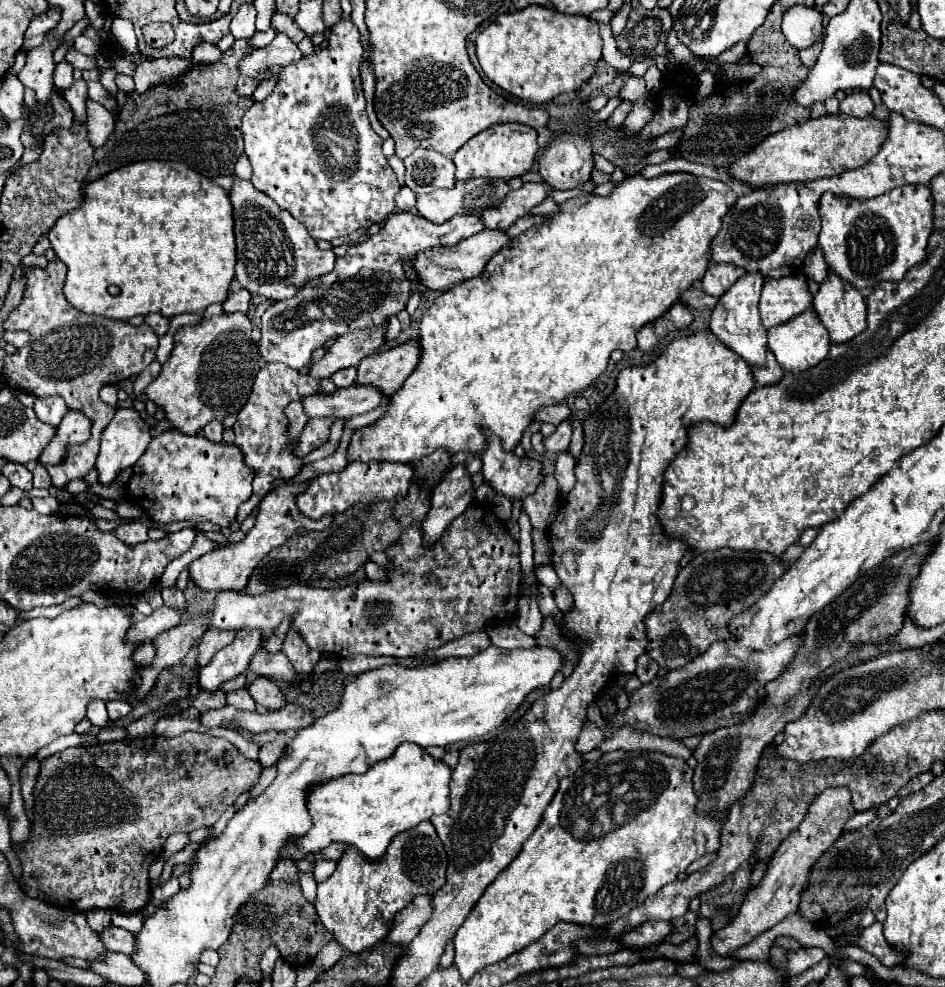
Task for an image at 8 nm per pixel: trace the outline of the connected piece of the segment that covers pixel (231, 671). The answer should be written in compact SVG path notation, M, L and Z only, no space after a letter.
M237 629L233 643L223 647L205 667L199 669L199 685L203 691L217 691L221 683L235 679L241 675L255 651L261 647L261 631L253 629Z

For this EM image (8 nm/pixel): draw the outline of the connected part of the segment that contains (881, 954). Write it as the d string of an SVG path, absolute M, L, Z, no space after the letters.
M873 923L871 927L865 927L865 931L861 931L861 937L857 941L859 947L863 947L865 951L873 953L885 967L895 967L899 965L899 955L901 951L895 951L895 947L891 947L885 937L883 937L883 925L881 923Z

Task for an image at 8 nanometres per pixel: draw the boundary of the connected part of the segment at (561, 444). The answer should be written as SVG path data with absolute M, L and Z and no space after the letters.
M563 421L563 423L555 429L555 433L551 433L549 437L543 439L543 447L545 447L547 453L557 455L557 453L569 449L569 441L571 441L571 425L569 425L567 421Z

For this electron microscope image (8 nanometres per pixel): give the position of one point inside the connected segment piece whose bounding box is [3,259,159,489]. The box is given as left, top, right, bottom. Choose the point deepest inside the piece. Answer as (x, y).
(71, 354)

